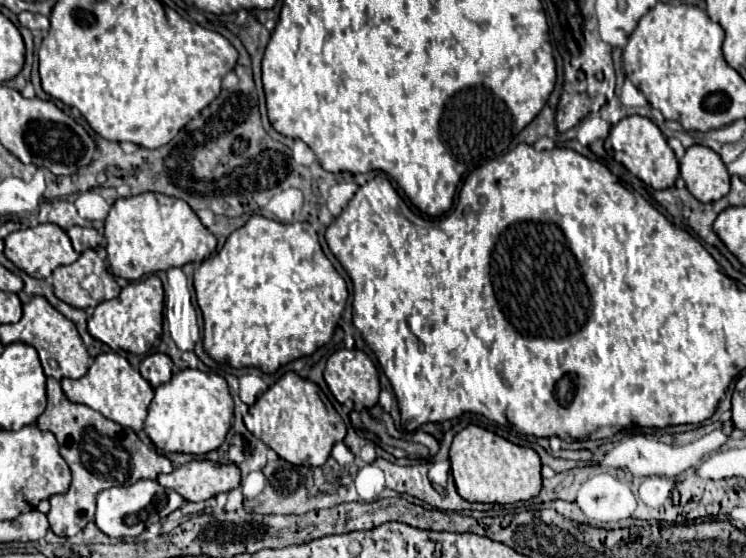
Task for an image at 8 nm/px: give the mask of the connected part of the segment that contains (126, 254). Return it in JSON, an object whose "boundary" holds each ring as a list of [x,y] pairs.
{"boundary":[[[151,191],[127,199],[117,199],[113,203],[105,219],[105,239],[107,239],[107,259],[111,265],[109,271],[113,275],[121,275],[127,281],[137,281],[143,275],[167,271],[171,267],[183,267],[185,263],[205,261],[217,246],[217,239],[213,237],[213,233],[201,223],[197,213],[185,201],[163,193],[151,193]]]}

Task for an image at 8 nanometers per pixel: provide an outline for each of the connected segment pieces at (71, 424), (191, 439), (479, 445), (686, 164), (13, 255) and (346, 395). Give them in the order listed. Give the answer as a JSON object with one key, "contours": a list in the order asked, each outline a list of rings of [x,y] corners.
{"contours":[[[[53,377],[47,379],[47,409],[37,419],[41,431],[53,431],[61,455],[73,471],[71,487],[65,495],[51,497],[51,511],[47,513],[51,531],[61,537],[77,535],[87,523],[95,517],[95,499],[97,493],[115,485],[133,485],[139,479],[157,479],[161,473],[171,473],[173,465],[165,455],[159,455],[155,449],[147,447],[135,431],[109,421],[101,413],[89,409],[87,405],[73,403],[65,397],[61,383]]],[[[183,369],[171,377],[169,383],[155,389],[149,405],[149,425],[145,419],[145,433],[157,449],[169,453],[195,453],[203,455],[217,449],[231,427],[233,399],[227,381],[217,373],[203,373],[199,369]]],[[[469,425],[459,431],[451,445],[451,469],[457,491],[467,501],[479,503],[517,503],[529,501],[541,491],[541,461],[531,447],[515,445],[493,431]]],[[[689,147],[685,157],[679,161],[679,173],[689,193],[701,203],[717,201],[729,193],[727,167],[709,147]]],[[[37,225],[37,227],[29,227],[29,229],[23,229],[23,231],[9,233],[5,237],[5,251],[3,253],[9,261],[13,261],[19,269],[27,271],[35,279],[49,277],[57,267],[69,265],[69,263],[77,261],[77,257],[79,257],[75,253],[67,233],[59,225]]],[[[339,349],[327,359],[327,367],[323,371],[323,377],[335,395],[335,399],[341,405],[349,405],[355,411],[371,409],[379,401],[379,371],[375,363],[369,359],[367,353],[359,349]]]]}

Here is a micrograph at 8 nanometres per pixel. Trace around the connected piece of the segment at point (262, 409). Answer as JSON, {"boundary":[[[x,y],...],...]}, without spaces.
{"boundary":[[[293,371],[285,373],[273,387],[269,387],[255,401],[255,405],[249,407],[249,413],[245,415],[245,425],[259,441],[271,447],[281,459],[293,465],[307,467],[323,465],[329,459],[333,445],[337,441],[343,441],[345,437],[343,419],[335,409],[323,403],[323,399],[319,397],[319,387]]]}

